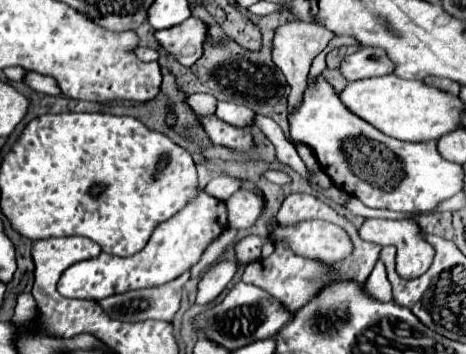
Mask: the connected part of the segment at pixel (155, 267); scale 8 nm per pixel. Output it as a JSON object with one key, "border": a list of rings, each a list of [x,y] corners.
{"border":[[[203,188],[198,194],[183,210],[157,226],[143,252],[133,254],[131,258],[117,258],[101,252],[91,260],[75,262],[61,275],[57,284],[58,292],[67,298],[101,300],[127,290],[167,284],[185,270],[193,268],[201,260],[205,248],[229,228],[225,202],[211,196]]]}

